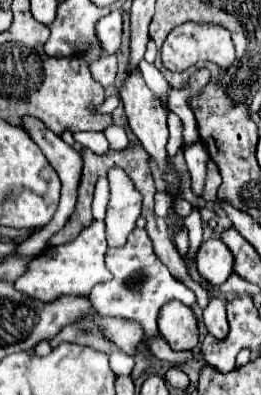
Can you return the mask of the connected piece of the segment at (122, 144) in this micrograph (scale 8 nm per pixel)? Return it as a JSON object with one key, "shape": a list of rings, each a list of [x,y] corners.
{"shape":[[[110,125],[108,129],[104,129],[104,135],[106,135],[108,143],[110,143],[110,149],[124,151],[128,147],[128,135],[126,135],[126,131],[122,127]]]}

